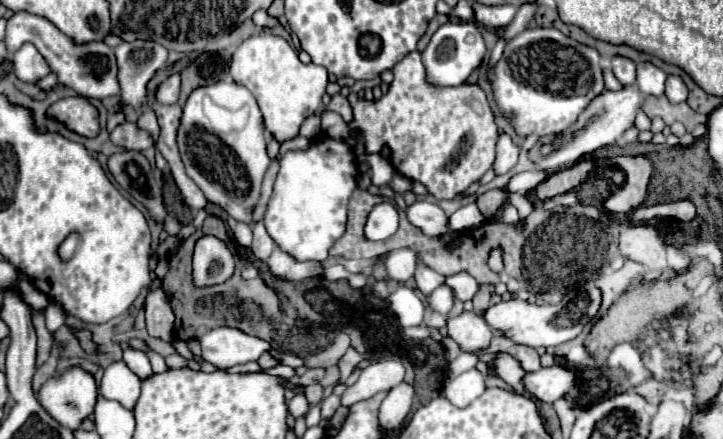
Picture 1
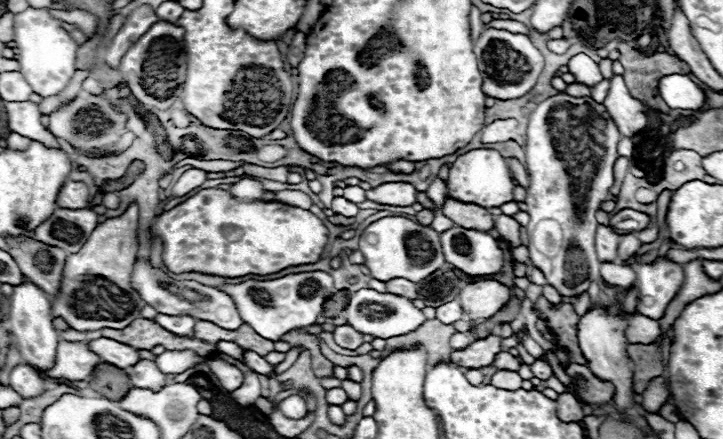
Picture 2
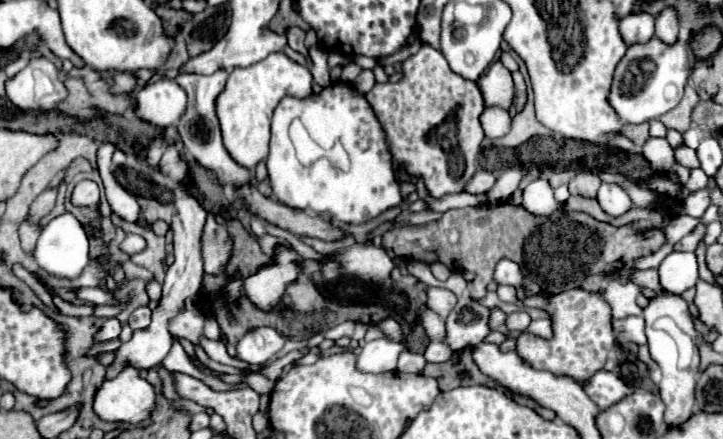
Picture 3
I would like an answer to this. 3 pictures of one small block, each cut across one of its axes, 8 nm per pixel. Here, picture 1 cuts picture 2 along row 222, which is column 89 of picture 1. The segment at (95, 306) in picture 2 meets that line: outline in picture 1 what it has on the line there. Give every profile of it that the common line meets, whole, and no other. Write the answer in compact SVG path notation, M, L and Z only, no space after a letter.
M68 96L60 98L48 108L48 114L64 122L70 130L78 132L86 138L96 138L100 134L98 108L88 102L84 96Z

